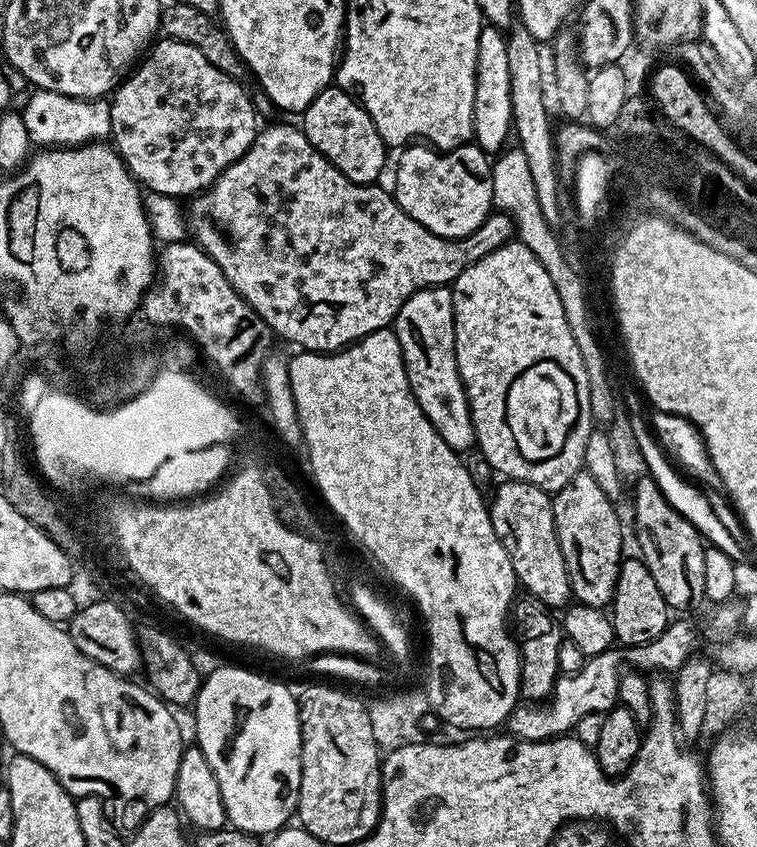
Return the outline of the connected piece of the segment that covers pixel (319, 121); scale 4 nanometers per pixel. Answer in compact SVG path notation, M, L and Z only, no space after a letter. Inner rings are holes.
M329 86L321 90L310 102L310 106L302 113L302 131L308 136L309 142L335 166L343 176L350 178L355 184L376 184L384 172L384 163L390 155L382 134L378 134L378 126L370 118L364 105L351 92L343 92L339 86Z

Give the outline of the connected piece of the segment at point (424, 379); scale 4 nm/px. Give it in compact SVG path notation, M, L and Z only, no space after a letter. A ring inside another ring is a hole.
M451 287L423 288L415 292L398 310L394 321L394 331L402 346L410 390L418 406L424 411L426 418L434 426L434 430L438 430L446 446L450 446L458 454L463 454L476 444L476 431L472 425L472 411L468 408L468 395L456 361L456 323L454 322Z

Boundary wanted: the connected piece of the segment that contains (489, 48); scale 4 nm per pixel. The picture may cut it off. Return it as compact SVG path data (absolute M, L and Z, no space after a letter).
M491 26L481 27L478 38L478 62L476 63L476 102L474 112L474 142L489 154L496 154L509 143L508 134L513 131L513 116L511 104L511 80L509 59L507 58L507 44L505 33L501 29Z

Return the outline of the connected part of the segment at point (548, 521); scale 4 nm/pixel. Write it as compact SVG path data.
M505 479L500 483L504 484L497 483L496 493L490 496L488 513L494 534L498 534L502 546L506 546L506 554L510 554L519 587L537 596L544 603L541 605L549 609L563 609L572 596L572 583L566 566L566 549L558 542L552 496L521 480Z

